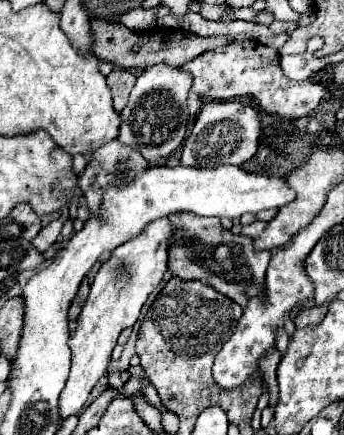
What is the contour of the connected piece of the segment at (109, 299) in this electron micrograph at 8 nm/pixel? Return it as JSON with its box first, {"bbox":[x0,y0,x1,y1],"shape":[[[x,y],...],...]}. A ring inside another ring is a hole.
{"bbox":[59,217,177,419],"shape":[[[161,217],[153,223],[149,223],[139,237],[133,237],[113,249],[111,259],[101,265],[101,269],[95,275],[95,281],[91,285],[89,297],[83,305],[81,317],[77,321],[77,331],[69,339],[71,347],[71,373],[67,379],[67,385],[59,397],[59,413],[61,419],[67,419],[71,415],[77,415],[81,407],[85,405],[93,385],[101,375],[107,373],[111,351],[117,343],[119,333],[125,327],[135,325],[139,319],[141,307],[147,301],[147,297],[153,293],[153,289],[163,281],[163,275],[167,271],[167,257],[169,257],[169,243],[175,235],[177,227],[169,221],[169,217]]]}

